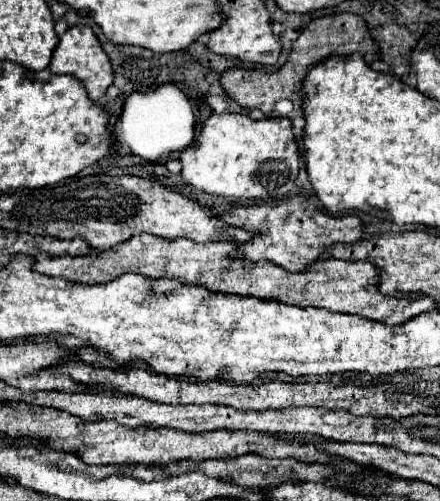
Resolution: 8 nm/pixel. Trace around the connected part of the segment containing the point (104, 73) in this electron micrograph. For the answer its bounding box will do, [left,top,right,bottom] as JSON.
[49,25,113,103]

